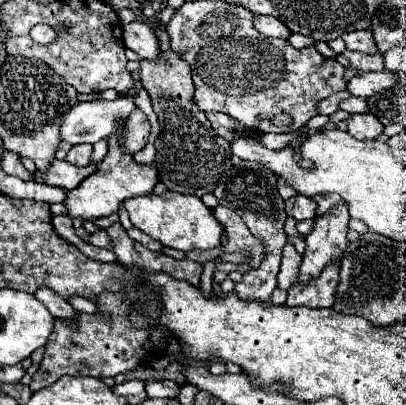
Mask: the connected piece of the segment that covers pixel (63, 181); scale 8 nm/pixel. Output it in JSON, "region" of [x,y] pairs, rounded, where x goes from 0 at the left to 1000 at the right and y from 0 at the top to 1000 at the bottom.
{"region":[[[131,395],[106,449],[126,454],[126,459],[150,459],[150,464],[190,464],[214,435],[224,435],[234,425],[234,415],[239,415],[234,405],[195,415],[160,395]]]}

